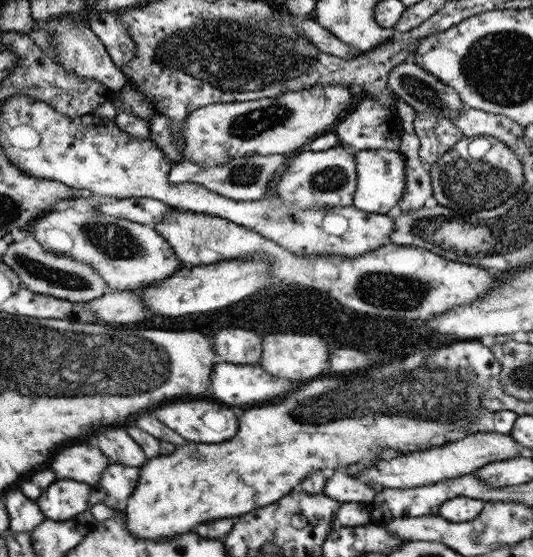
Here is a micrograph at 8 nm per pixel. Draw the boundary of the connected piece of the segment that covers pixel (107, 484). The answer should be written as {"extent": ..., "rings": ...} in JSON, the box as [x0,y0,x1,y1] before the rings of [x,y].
{"extent":[99,464,141,511],"rings":[[[110,464],[102,474],[99,487],[105,491],[103,504],[113,511],[123,510],[128,505],[128,497],[136,490],[141,469],[138,467]]]}

